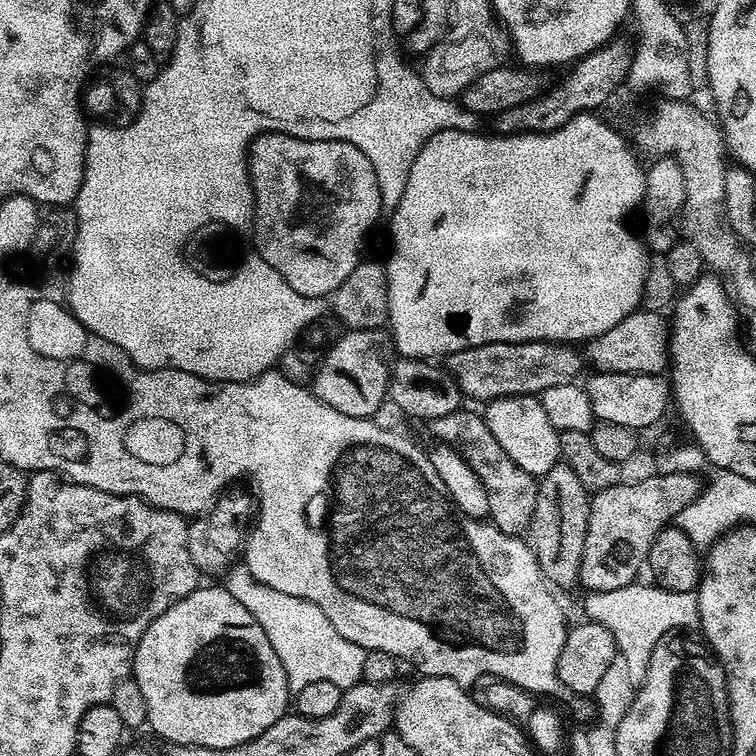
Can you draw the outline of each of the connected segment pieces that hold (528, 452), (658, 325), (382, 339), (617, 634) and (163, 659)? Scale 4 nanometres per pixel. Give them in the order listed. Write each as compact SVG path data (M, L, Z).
M503 396L487 401L485 408L488 409L483 409L482 415L486 426L490 426L490 434L498 438L498 446L502 446L522 470L539 478L561 463L560 433L550 426L550 418L546 418L539 396Z
M637 310L622 318L618 326L610 326L606 334L587 341L586 348L587 363L591 367L593 364L596 372L641 372L647 376L655 376L663 373L670 364L670 324L659 312Z
M354 328L343 334L345 336L340 336L337 340L335 337L323 353L320 366L315 369L310 390L323 404L342 414L361 418L375 417L380 403L388 396L388 377L394 363L392 337L384 328Z
M636 582L628 588L620 588L617 592L594 592L585 595L584 612L589 621L594 624L602 624L614 634L617 653L626 658L630 681L639 686L646 678L646 670L650 666L650 654L654 646L663 636L669 635L673 630L688 630L688 627L699 625L700 612L696 609L696 592L671 592L657 586L655 583L640 584Z
M222 586L204 587L196 587L189 596L174 602L174 606L150 622L136 647L131 675L146 697L148 724L164 742L215 748L242 746L242 742L258 738L262 730L270 730L289 711L286 670L254 614Z

